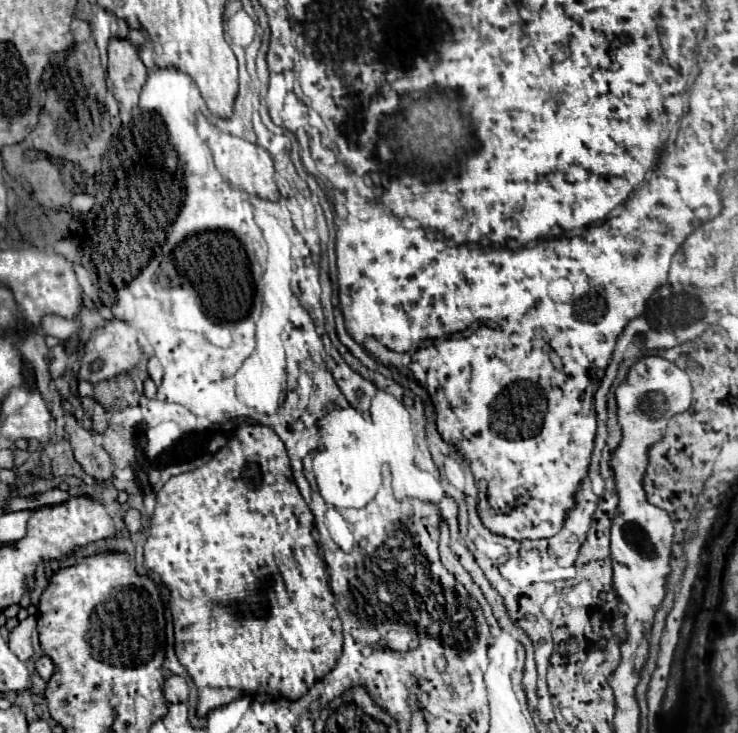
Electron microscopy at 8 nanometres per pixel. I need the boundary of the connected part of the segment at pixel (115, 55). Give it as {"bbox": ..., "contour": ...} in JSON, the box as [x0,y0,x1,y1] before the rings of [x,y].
{"bbox":[107,38,147,112],"contour":[[[113,38],[109,42],[107,76],[113,82],[113,94],[121,112],[135,108],[147,80],[147,70],[139,58],[139,50],[129,40]]]}

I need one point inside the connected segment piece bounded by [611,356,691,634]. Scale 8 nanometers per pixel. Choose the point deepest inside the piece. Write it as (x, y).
(641, 534)

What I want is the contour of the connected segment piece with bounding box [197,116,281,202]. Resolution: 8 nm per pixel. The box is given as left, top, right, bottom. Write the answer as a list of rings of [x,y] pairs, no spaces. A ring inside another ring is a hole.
[[[203,116],[197,118],[197,132],[207,142],[219,174],[223,178],[227,178],[227,182],[231,182],[231,186],[235,186],[237,190],[255,194],[255,196],[259,196],[263,200],[271,200],[271,202],[277,202],[281,198],[281,194],[277,190],[277,184],[275,184],[275,178],[273,178],[273,174],[275,174],[273,160],[271,160],[267,150],[263,150],[263,148],[259,148],[259,146],[251,144],[251,142],[245,142],[243,138],[235,138],[231,134],[221,132],[213,124],[209,124]]]

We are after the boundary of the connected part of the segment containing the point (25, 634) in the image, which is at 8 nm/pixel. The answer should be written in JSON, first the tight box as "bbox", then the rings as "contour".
{"bbox":[9,616,35,660],"contour":[[[27,616],[23,622],[19,622],[19,626],[15,630],[11,630],[9,634],[9,648],[17,654],[19,660],[29,660],[33,654],[33,646],[31,646],[31,632],[35,628],[35,616]]]}

